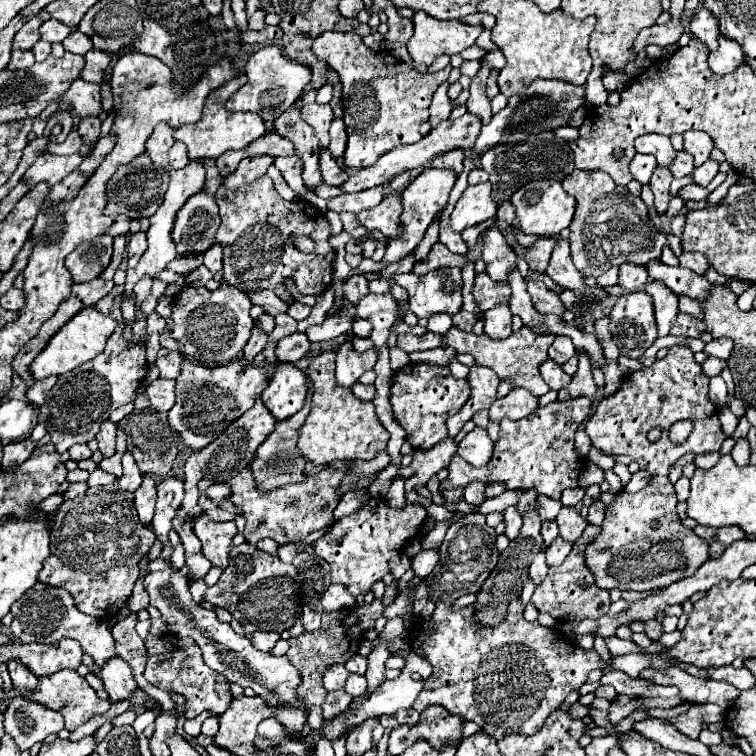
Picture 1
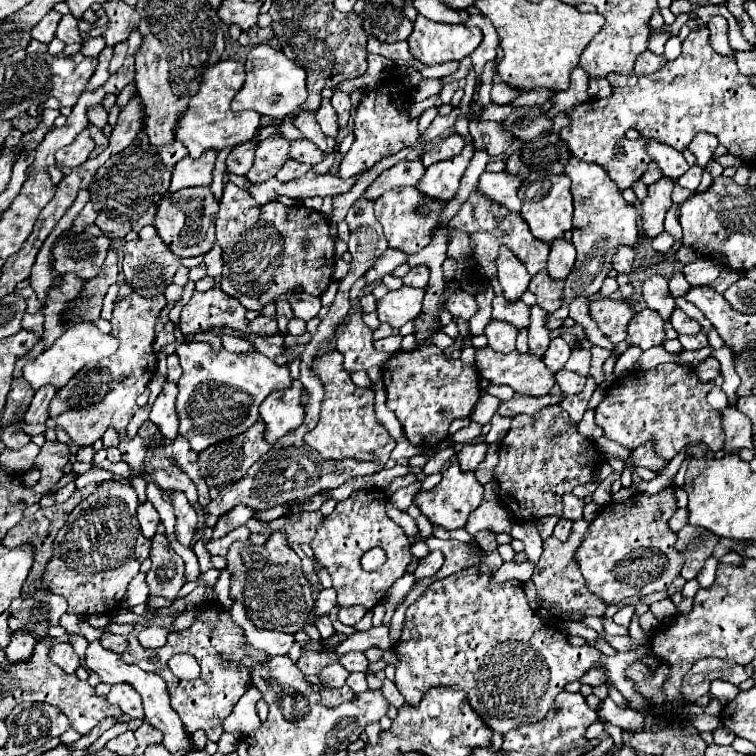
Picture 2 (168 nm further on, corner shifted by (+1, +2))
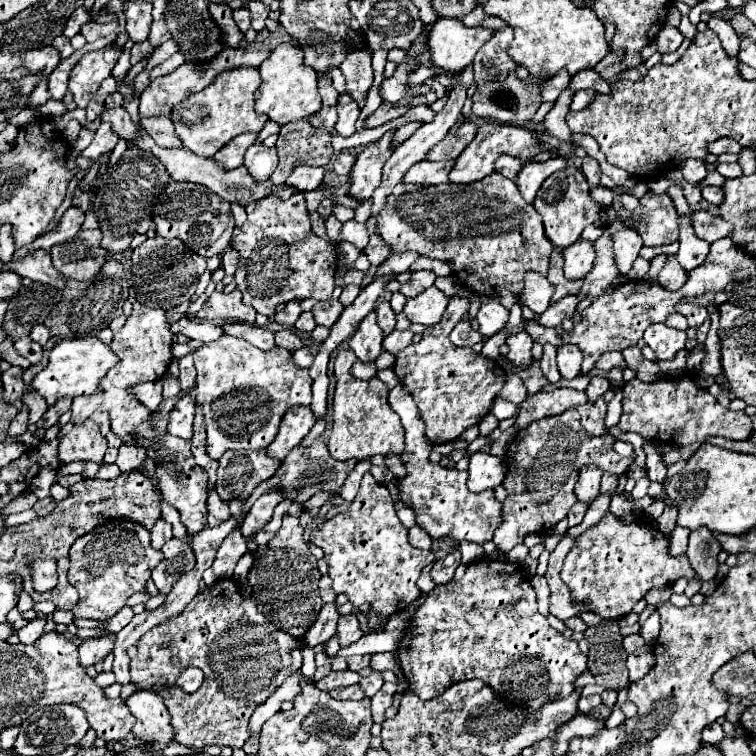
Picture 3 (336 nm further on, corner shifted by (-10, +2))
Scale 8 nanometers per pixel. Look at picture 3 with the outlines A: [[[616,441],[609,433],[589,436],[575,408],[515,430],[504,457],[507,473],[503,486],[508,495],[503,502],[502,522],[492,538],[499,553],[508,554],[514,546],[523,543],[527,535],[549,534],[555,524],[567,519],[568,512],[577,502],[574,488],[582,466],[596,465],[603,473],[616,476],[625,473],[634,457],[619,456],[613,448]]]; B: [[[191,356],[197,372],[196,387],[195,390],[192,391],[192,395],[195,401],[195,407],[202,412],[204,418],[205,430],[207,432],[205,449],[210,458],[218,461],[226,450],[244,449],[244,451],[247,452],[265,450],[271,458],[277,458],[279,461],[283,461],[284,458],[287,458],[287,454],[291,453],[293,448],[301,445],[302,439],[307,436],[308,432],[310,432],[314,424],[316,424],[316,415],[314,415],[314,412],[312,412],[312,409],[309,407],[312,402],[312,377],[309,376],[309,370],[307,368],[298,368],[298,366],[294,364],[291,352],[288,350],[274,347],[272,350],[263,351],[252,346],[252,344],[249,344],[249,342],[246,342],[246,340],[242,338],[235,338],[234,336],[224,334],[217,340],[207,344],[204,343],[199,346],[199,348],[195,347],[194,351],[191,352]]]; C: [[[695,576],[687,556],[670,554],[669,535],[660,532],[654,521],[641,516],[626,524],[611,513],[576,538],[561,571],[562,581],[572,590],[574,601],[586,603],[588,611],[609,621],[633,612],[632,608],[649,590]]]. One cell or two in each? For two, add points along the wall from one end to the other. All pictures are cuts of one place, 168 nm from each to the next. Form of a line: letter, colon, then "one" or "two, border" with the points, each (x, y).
A: one
B: two, border (308, 406), (291, 405), (281, 416), (275, 435), (265, 449)
C: one

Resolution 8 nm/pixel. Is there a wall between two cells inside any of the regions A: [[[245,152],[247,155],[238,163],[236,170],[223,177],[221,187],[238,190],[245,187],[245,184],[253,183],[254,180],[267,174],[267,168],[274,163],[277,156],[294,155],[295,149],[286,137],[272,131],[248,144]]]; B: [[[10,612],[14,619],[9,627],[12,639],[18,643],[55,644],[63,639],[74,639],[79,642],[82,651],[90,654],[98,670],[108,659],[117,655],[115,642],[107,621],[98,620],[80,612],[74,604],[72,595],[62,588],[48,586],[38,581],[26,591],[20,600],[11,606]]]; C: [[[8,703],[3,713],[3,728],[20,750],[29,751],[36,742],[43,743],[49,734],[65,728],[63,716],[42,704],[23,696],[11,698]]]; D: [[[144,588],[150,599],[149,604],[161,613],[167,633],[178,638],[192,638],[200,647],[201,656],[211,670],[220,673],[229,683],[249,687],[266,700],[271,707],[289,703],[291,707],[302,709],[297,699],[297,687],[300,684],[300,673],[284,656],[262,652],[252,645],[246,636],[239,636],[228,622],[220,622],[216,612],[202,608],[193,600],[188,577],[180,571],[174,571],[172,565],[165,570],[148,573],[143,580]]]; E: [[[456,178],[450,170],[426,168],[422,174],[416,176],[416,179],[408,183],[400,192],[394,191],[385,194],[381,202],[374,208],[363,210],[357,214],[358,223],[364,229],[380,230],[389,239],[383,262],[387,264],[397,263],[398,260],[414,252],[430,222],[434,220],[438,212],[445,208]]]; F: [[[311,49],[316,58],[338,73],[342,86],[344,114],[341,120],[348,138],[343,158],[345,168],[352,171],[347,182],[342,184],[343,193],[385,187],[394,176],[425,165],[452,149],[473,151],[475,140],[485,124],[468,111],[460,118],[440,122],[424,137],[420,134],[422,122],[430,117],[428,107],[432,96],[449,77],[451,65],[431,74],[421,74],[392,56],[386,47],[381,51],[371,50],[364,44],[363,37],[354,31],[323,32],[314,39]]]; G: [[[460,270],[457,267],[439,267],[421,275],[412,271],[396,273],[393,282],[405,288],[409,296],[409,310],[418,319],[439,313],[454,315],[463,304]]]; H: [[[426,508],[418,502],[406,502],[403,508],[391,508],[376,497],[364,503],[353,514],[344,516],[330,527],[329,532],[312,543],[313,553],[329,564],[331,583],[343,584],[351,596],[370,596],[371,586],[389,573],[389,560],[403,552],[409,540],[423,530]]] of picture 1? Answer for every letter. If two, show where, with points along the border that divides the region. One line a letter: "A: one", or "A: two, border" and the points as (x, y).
A: two, border (247, 155), (268, 154), (274, 158)
B: one
C: one
D: one
E: two, border (400, 192), (400, 233), (395, 238), (389, 239)
F: two, border (422, 137), (414, 143), (401, 144), (389, 149), (367, 167), (351, 170)
G: one
H: one

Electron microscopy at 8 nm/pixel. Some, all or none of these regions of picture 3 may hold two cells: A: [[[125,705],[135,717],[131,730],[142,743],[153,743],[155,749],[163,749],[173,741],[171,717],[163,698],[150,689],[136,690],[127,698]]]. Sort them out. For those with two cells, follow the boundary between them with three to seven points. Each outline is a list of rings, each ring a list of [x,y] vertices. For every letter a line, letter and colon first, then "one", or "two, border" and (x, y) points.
A: one

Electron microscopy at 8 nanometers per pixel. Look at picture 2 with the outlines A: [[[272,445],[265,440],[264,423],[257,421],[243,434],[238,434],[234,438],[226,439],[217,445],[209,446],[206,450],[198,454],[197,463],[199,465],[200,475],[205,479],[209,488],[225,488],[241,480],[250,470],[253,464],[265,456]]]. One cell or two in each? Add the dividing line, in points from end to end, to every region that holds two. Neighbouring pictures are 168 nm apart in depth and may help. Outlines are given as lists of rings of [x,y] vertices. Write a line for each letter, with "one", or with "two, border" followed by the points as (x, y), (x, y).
A: one

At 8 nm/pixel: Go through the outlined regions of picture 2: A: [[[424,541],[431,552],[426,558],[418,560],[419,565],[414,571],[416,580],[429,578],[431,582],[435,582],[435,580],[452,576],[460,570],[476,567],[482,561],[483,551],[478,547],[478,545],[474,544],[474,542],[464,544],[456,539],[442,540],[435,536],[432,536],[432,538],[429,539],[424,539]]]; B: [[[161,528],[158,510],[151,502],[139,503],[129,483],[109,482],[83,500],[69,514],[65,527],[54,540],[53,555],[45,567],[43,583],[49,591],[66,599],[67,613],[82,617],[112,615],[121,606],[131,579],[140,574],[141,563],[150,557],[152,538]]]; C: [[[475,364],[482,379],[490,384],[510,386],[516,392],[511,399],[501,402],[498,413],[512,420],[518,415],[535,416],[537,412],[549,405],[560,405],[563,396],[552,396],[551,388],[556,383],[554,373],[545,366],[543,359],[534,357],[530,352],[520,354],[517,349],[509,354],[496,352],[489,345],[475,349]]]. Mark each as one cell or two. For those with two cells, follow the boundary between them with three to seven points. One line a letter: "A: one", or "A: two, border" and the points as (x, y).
A: two, border (431, 551), (435, 548), (439, 549), (444, 560), (441, 567), (429, 578)
B: two, border (140, 503), (136, 508), (136, 520), (140, 531), (151, 539)
C: two, border (516, 394), (538, 396), (549, 394)

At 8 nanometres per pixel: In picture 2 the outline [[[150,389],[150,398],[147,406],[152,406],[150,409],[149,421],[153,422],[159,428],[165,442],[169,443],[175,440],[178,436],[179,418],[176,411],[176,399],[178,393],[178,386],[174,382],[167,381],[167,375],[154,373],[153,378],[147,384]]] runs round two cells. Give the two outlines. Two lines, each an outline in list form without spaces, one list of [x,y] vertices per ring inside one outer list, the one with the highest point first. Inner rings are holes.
[[[154,373],[153,378],[150,380],[149,384],[147,384],[150,389],[150,398],[147,402],[147,406],[152,406],[157,396],[159,396],[160,392],[162,392],[162,388],[167,382],[167,375]]]
[[[166,382],[150,409],[149,421],[159,428],[165,442],[169,443],[178,436],[179,418],[176,411],[178,386]]]

